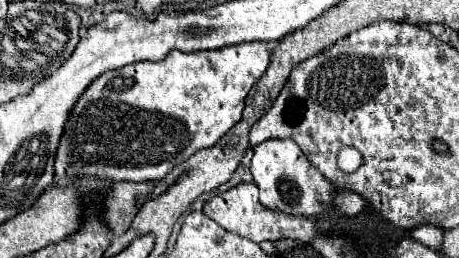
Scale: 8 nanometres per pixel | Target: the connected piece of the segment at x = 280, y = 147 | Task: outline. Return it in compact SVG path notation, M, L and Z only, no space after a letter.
M285 138L285 140L267 140L263 144L257 144L253 148L253 160L251 160L251 174L255 178L255 184L261 192L261 202L271 210L281 210L287 214L305 214L305 216L317 216L323 220L323 212L331 206L335 188L315 172L307 156L299 150L299 146Z

